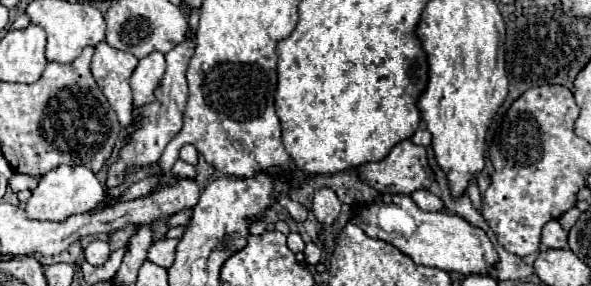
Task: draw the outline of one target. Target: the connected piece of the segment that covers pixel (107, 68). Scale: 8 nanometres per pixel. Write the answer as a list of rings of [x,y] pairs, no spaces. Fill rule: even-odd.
[[[106,42],[94,46],[94,56],[90,64],[92,76],[108,98],[114,112],[118,114],[124,128],[132,122],[132,90],[128,80],[136,66],[138,58],[130,52],[116,50]]]

